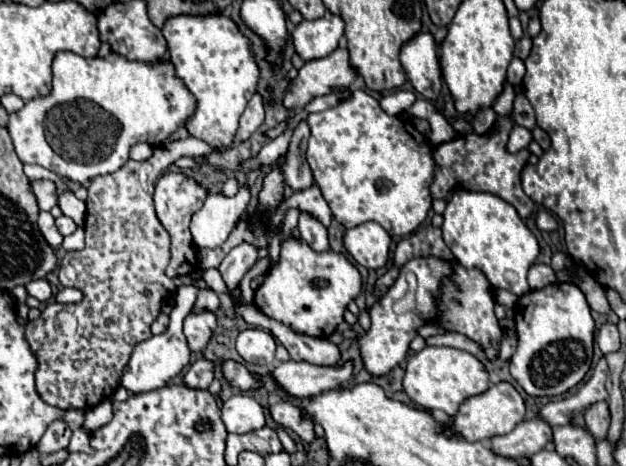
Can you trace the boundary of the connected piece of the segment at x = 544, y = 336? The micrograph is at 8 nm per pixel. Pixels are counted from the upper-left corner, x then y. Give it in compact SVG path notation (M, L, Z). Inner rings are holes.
M559 281L517 299L517 351L511 357L511 375L535 397L555 397L575 387L591 367L595 321L583 291L571 281Z

